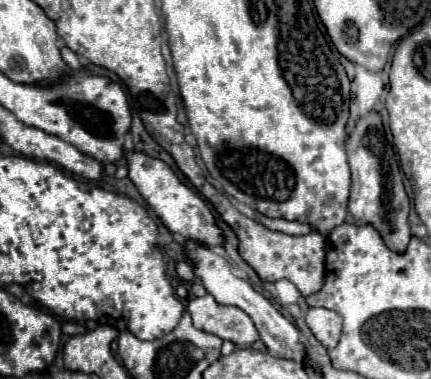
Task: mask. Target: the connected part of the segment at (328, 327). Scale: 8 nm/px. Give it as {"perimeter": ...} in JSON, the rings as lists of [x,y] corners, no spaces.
{"perimeter":[[[310,307],[306,313],[306,325],[326,349],[334,349],[338,345],[342,333],[342,317],[336,311]]]}

